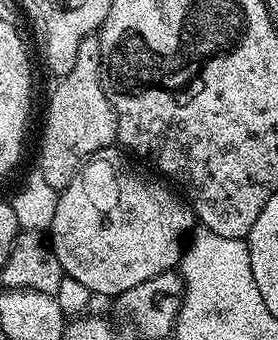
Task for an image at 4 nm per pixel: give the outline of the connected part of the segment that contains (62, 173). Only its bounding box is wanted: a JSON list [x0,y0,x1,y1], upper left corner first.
[37,35,117,190]

